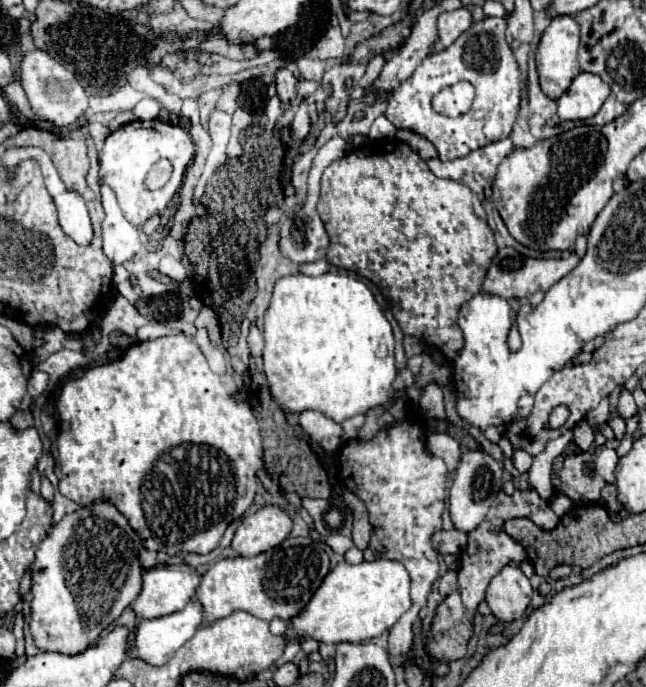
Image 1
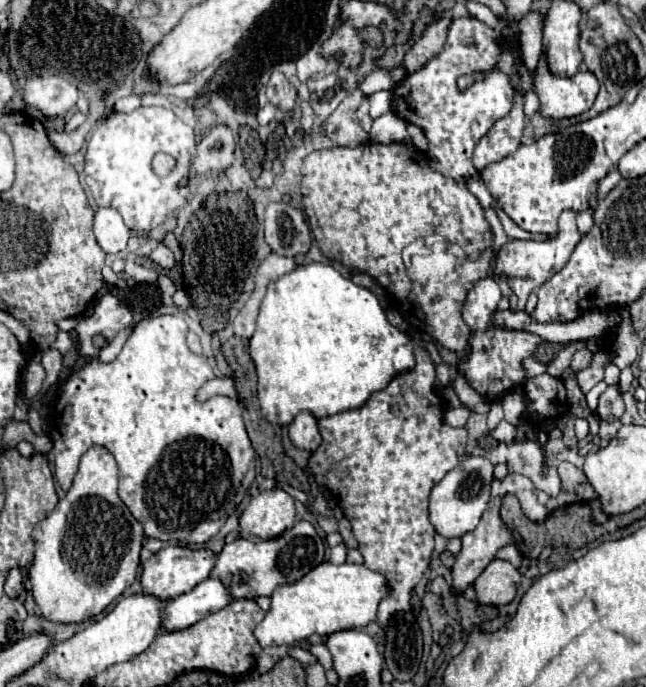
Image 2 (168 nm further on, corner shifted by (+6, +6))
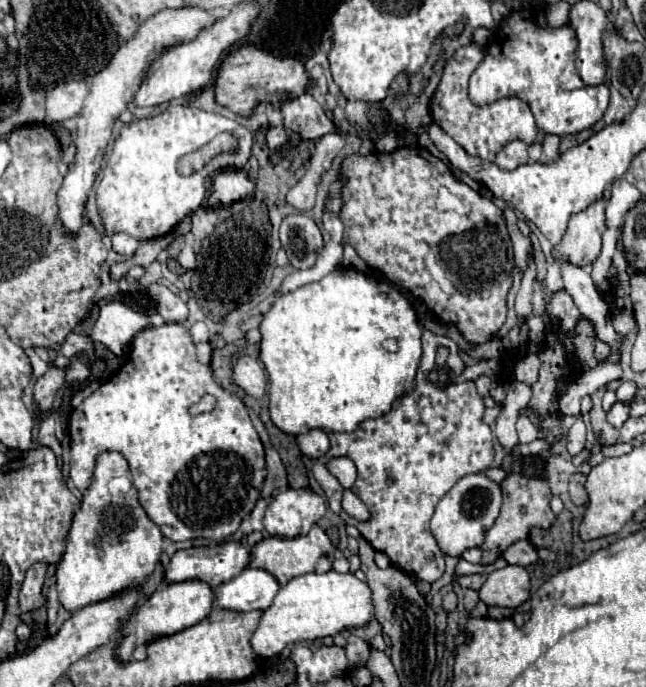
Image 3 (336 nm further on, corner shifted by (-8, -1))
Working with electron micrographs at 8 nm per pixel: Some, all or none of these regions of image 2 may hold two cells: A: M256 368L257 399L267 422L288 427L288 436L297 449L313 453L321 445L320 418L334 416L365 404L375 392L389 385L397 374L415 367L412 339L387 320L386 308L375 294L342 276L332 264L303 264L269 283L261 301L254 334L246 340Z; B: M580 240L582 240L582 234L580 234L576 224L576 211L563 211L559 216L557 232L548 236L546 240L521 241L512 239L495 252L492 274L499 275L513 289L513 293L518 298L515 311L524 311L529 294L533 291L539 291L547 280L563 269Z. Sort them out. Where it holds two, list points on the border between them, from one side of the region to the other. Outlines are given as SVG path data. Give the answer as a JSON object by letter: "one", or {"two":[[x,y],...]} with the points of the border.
{"A":{"two":[[317,421],[308,411],[303,410],[288,426]]},"B":"one"}

